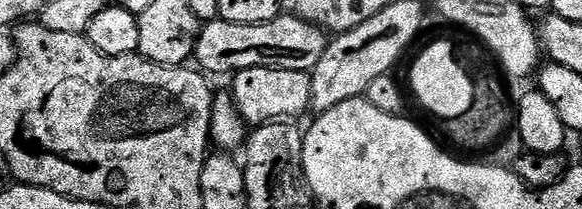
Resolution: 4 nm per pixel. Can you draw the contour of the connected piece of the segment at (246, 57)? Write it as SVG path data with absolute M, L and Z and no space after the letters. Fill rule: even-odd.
M280 16L272 22L262 22L256 26L222 20L206 23L195 42L193 58L194 61L199 61L198 69L208 75L227 74L226 76L233 76L238 70L245 68L277 68L285 72L314 70L317 60L321 60L325 52L328 35L298 16L290 17Z

